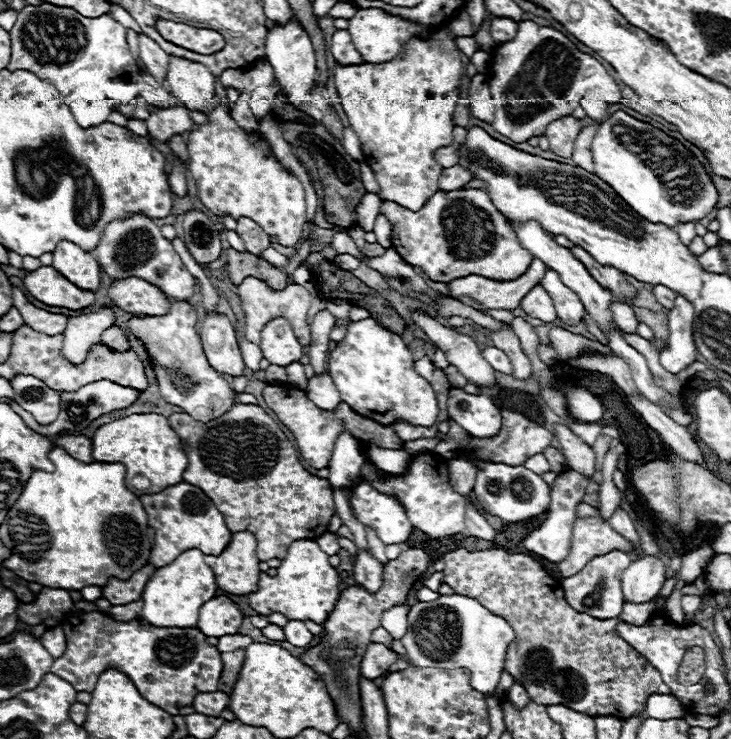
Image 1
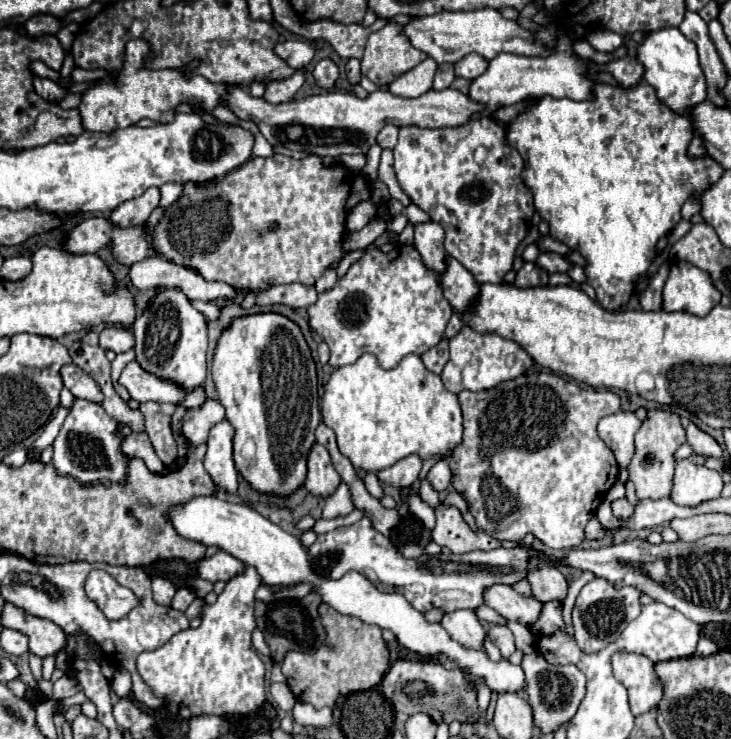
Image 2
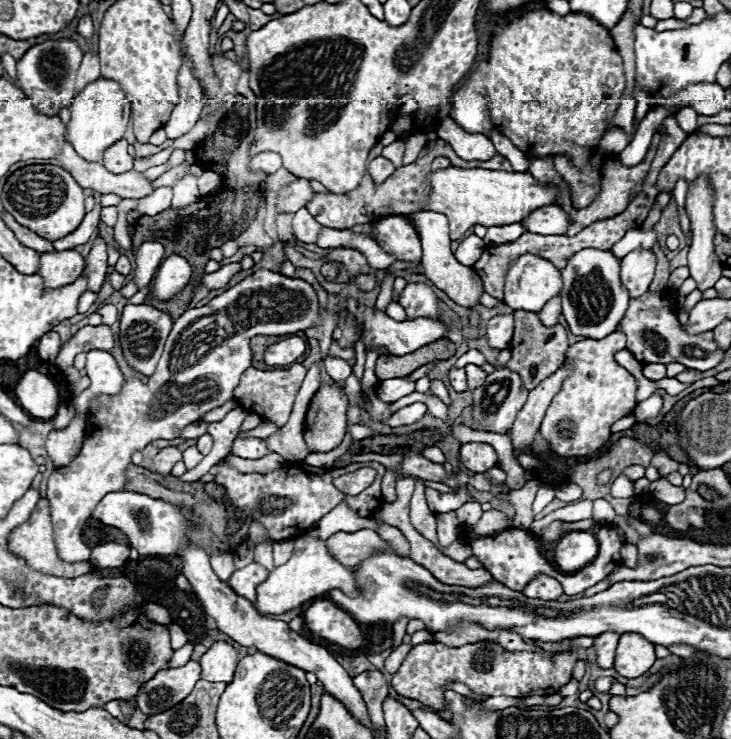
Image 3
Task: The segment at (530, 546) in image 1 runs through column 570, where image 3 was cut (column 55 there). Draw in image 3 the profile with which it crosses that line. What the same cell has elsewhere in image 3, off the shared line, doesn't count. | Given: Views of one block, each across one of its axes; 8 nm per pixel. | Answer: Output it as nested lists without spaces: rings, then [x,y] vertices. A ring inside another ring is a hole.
[[[258,270],[228,292],[212,298],[202,308],[186,310],[168,336],[164,354],[148,382],[130,378],[118,396],[100,396],[90,404],[86,438],[80,454],[66,468],[58,468],[48,478],[48,500],[54,522],[56,550],[66,562],[90,558],[90,548],[82,542],[82,528],[92,516],[92,508],[108,494],[124,490],[124,470],[134,450],[142,450],[154,440],[174,440],[188,424],[200,420],[212,408],[232,400],[240,374],[251,366],[250,339],[256,335],[290,336],[320,324],[318,298],[312,284],[300,278],[286,278],[270,270]],[[222,318],[196,328],[198,320]]]

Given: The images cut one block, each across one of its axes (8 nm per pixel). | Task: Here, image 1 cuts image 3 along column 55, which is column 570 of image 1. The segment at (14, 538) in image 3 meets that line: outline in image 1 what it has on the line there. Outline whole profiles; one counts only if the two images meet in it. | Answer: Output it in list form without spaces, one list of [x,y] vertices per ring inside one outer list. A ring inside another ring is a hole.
[[[580,502],[576,506],[576,520],[572,524],[568,558],[558,562],[562,578],[580,572],[580,568],[584,568],[584,564],[592,560],[592,556],[602,556],[604,552],[612,550],[630,552],[630,544],[616,530],[612,530],[608,522],[600,518],[596,508]]]

